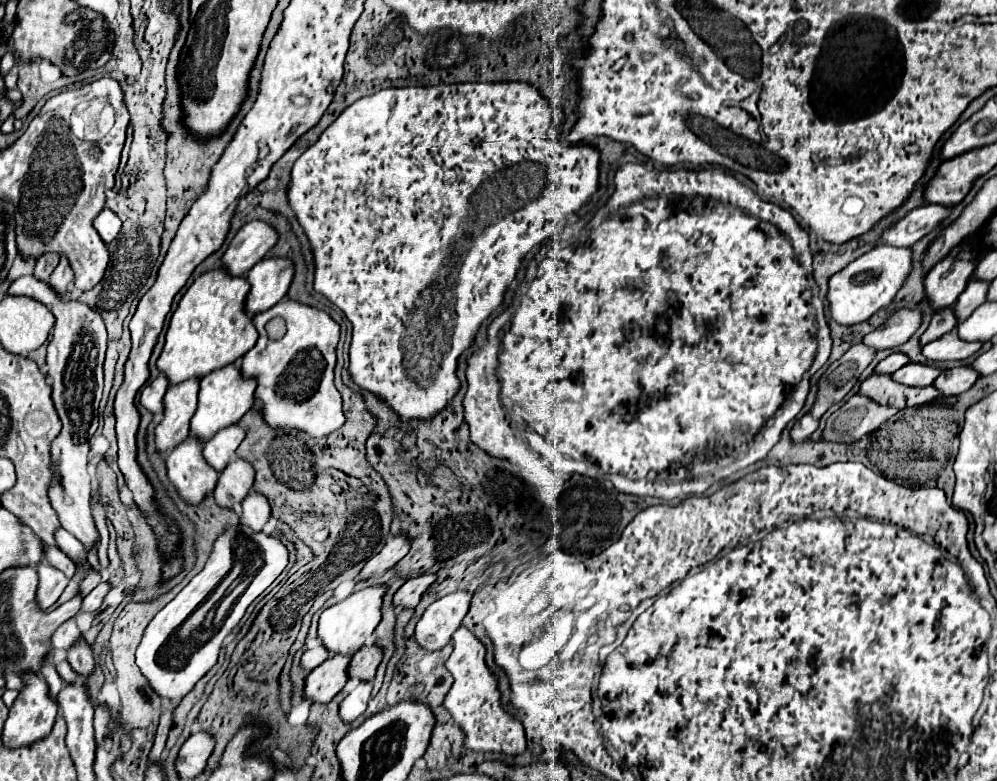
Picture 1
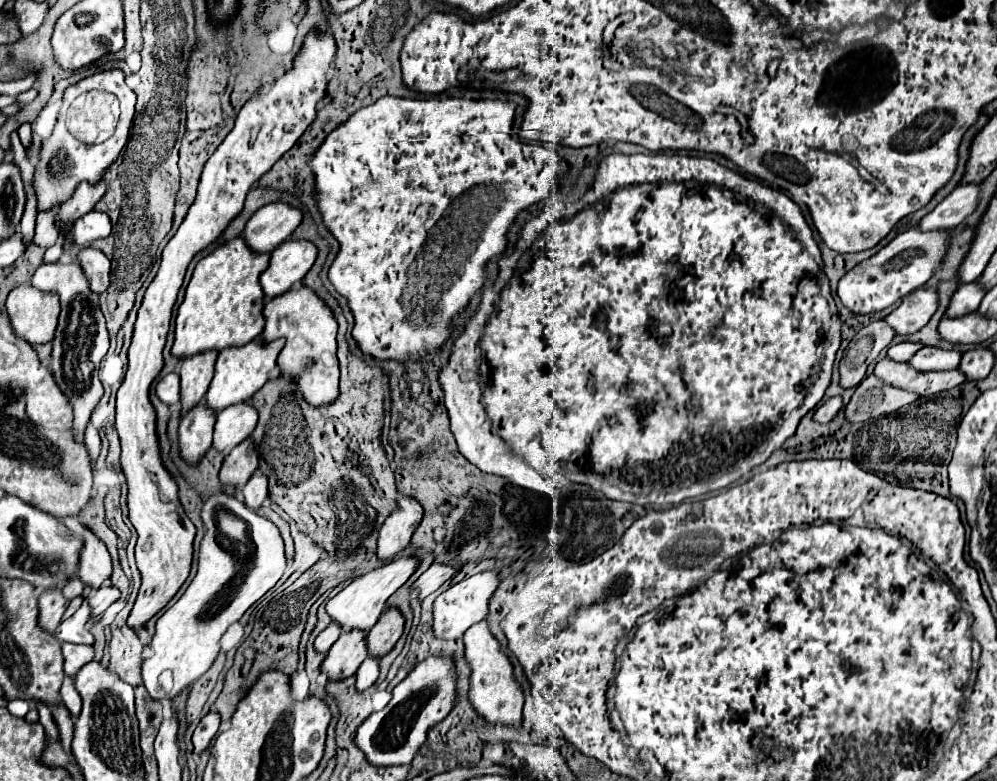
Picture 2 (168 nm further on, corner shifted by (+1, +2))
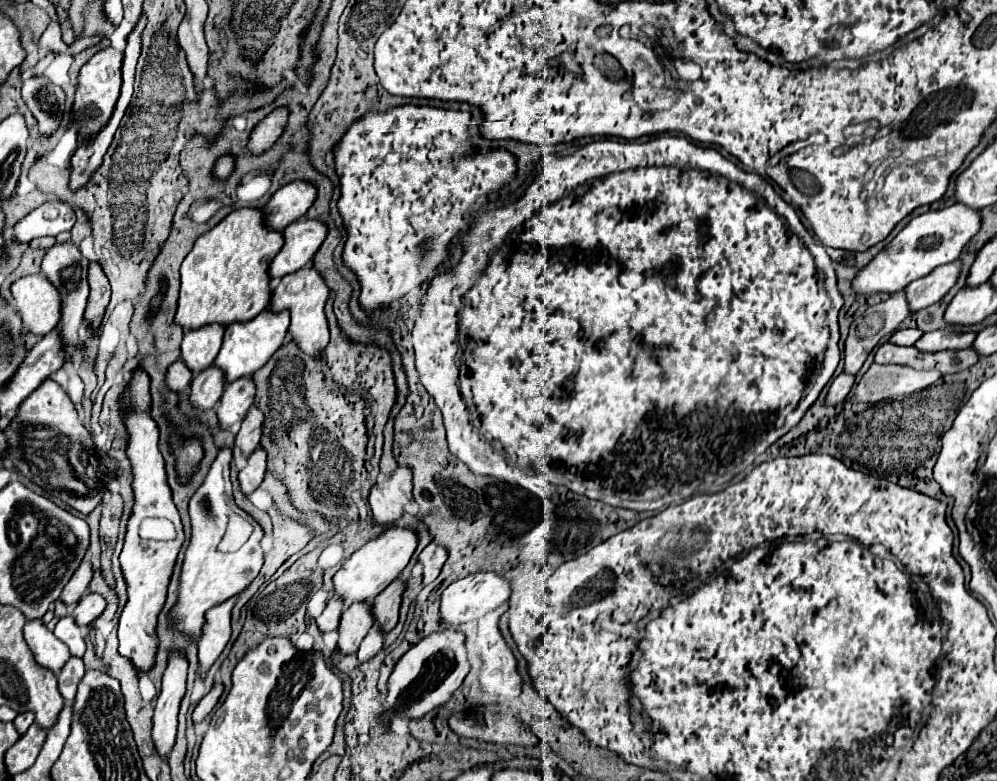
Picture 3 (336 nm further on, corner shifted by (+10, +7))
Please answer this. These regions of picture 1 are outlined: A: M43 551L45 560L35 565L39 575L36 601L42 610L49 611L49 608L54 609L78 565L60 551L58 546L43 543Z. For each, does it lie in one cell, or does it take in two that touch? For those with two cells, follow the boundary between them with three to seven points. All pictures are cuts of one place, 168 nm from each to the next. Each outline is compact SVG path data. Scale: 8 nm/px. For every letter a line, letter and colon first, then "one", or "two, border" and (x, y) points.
A: two, border (44, 561), (55, 566), (69, 579)

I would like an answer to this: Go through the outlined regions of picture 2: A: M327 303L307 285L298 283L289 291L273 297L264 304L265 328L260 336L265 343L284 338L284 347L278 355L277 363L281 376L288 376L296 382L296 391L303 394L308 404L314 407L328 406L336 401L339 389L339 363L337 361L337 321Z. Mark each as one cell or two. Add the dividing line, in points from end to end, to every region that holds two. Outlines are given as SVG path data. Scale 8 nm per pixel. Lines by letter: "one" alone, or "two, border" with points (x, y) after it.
A: one

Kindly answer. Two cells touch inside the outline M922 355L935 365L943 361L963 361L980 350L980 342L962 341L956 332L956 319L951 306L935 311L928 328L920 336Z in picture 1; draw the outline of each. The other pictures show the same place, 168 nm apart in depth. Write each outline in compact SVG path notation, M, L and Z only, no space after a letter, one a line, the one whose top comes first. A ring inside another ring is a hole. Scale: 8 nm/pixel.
M951 306L946 309L939 309L935 311L928 328L925 329L923 336L920 336L919 344L921 346L928 344L928 342L940 339L949 331L956 330L956 319L954 310Z
M952 330L940 339L921 346L921 349L927 362L935 365L943 361L963 361L963 359L968 359L977 353L980 347L980 342L962 341L956 330Z

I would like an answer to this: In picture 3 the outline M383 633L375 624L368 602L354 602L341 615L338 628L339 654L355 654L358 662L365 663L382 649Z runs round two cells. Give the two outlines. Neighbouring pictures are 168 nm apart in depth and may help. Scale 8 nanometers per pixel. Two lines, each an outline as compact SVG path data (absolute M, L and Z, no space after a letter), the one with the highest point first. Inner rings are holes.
M352 603L341 615L336 651L343 656L355 654L374 623L370 603Z
M374 623L374 625L370 627L368 634L366 634L364 639L362 639L362 643L357 652L355 652L358 662L365 663L370 661L371 658L376 657L383 647L382 640L383 633Z

